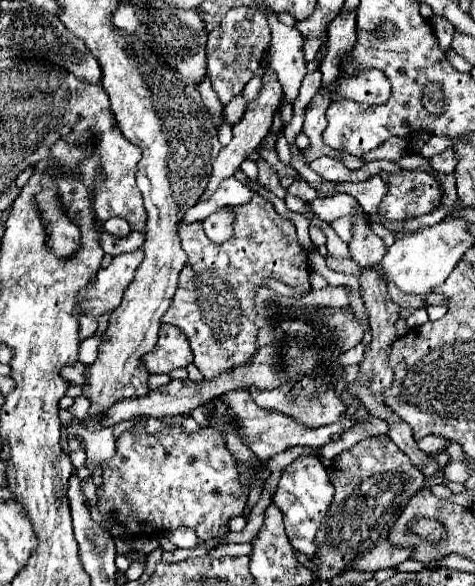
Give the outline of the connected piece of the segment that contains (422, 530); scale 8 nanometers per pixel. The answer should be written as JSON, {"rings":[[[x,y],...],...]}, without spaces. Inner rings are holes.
{"rings":[[[417,519],[411,527],[411,531],[415,531],[421,537],[427,537],[431,541],[441,541],[445,529],[441,529],[441,523],[437,521],[429,521],[429,519]]]}

